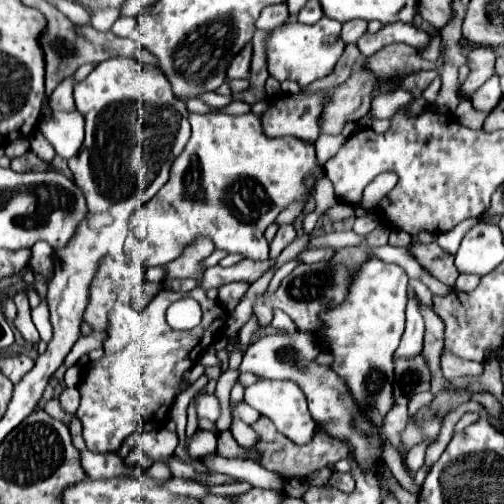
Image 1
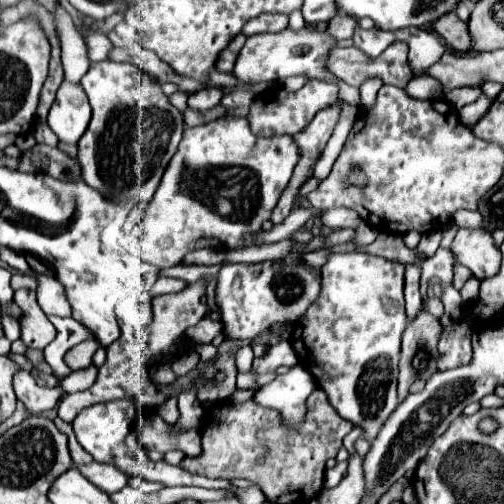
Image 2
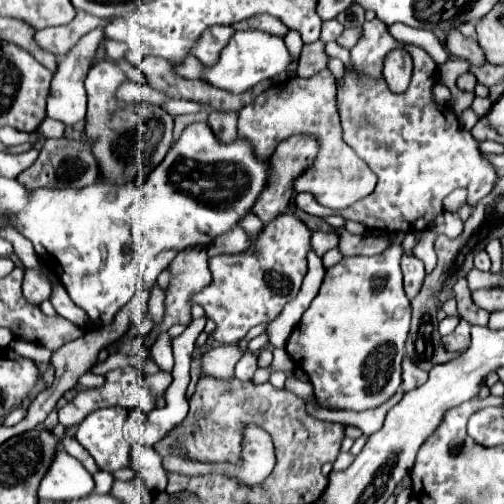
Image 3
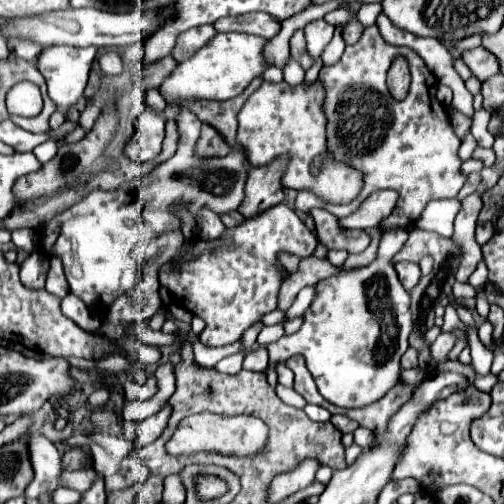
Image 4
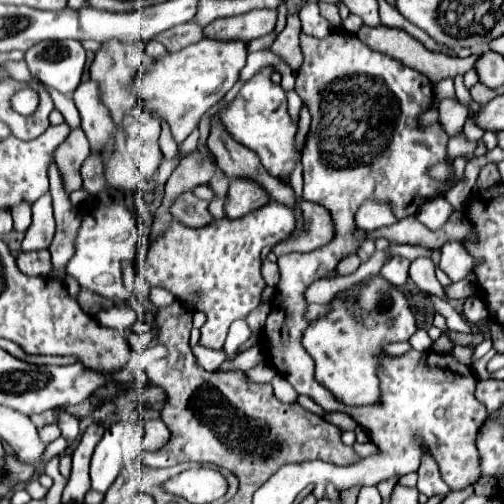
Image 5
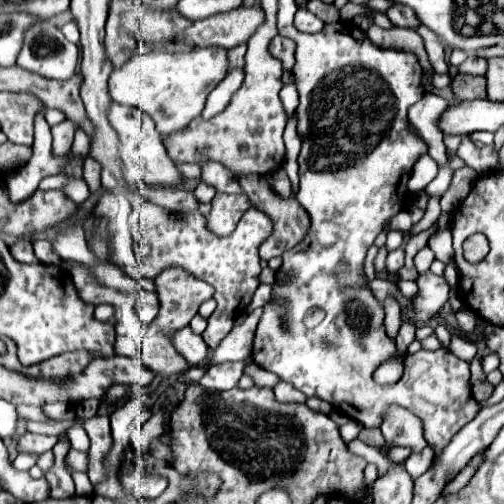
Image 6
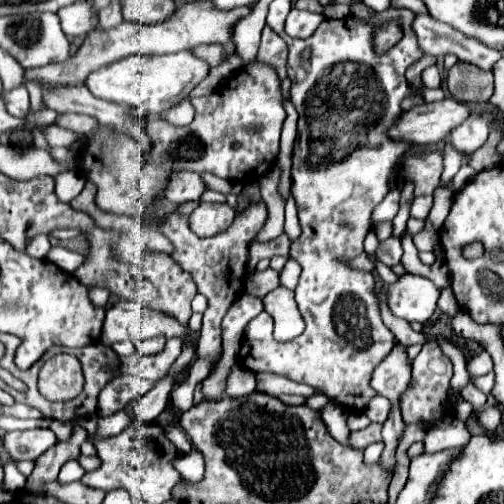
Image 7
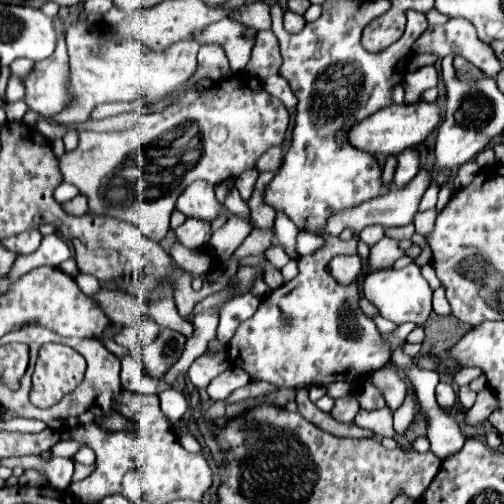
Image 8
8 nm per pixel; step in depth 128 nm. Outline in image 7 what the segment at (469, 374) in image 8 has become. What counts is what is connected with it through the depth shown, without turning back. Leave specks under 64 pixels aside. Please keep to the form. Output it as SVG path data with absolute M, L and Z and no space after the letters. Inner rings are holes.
M480 352L480 354L472 356L470 362L468 362L468 374L470 374L470 376L488 374L488 372L492 372L492 368L494 368L494 362L492 362L492 358L488 356L488 352Z

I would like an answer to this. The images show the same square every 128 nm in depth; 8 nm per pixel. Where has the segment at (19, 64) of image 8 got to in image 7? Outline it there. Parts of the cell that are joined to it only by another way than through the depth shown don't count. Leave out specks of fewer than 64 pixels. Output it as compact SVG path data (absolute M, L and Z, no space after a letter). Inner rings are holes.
M26 81L25 87L29 92L30 100L31 100L31 111L40 110L44 107L44 103L42 102L42 88L35 81Z

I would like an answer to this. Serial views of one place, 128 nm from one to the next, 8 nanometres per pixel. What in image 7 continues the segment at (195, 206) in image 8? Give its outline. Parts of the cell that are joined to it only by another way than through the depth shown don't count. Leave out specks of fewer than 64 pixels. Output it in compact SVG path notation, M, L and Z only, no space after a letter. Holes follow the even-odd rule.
M174 172L170 176L168 188L166 188L166 198L174 204L184 204L184 202L200 202L202 194L206 192L206 184L200 174L196 172Z

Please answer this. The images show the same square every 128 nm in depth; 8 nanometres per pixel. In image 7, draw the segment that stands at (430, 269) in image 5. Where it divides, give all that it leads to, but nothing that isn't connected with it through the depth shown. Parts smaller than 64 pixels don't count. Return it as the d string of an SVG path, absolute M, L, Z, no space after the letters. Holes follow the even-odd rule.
M426 218L424 220L424 230L422 232L418 232L418 234L414 234L412 236L412 240L414 240L414 246L418 248L418 250L434 250L434 240L438 238L438 232L436 232L436 228L432 226L432 222Z

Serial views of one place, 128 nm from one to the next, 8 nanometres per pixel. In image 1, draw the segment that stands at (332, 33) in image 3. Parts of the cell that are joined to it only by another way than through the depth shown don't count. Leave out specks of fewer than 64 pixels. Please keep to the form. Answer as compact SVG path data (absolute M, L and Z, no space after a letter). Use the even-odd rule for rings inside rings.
M348 20L342 24L342 32L340 32L340 38L350 44L350 42L358 42L358 38L366 32L366 26L368 22L366 20Z

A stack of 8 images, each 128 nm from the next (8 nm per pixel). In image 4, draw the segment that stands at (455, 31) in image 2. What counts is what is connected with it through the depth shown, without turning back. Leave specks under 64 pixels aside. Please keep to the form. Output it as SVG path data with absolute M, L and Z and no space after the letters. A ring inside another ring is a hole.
M466 50L462 52L462 58L480 82L486 82L488 78L500 72L498 58L488 50Z

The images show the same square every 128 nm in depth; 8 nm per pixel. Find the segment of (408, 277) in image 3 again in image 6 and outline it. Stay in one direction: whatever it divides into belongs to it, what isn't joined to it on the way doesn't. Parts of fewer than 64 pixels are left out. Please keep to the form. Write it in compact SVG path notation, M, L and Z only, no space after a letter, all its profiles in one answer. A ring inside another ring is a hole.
M400 246L400 248L396 248L396 250L392 250L392 252L388 252L388 258L386 258L386 270L390 272L390 274L396 274L398 272L398 268L404 264L404 248Z

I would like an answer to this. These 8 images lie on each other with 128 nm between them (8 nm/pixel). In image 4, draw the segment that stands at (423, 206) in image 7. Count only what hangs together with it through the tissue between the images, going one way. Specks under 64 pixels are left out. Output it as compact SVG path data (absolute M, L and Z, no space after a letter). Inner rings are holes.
M378 190L370 194L354 214L342 218L340 224L344 228L376 228L384 218L392 214L396 200L398 194L394 190Z

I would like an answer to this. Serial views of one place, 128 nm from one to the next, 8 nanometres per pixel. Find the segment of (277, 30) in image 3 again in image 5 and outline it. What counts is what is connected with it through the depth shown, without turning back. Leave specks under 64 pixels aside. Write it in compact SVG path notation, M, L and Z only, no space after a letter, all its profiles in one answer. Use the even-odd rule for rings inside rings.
M252 10L248 14L238 14L238 16L228 16L228 18L218 18L212 20L204 28L204 38L210 40L242 40L250 42L254 38L262 38L272 32L276 26L276 10Z

